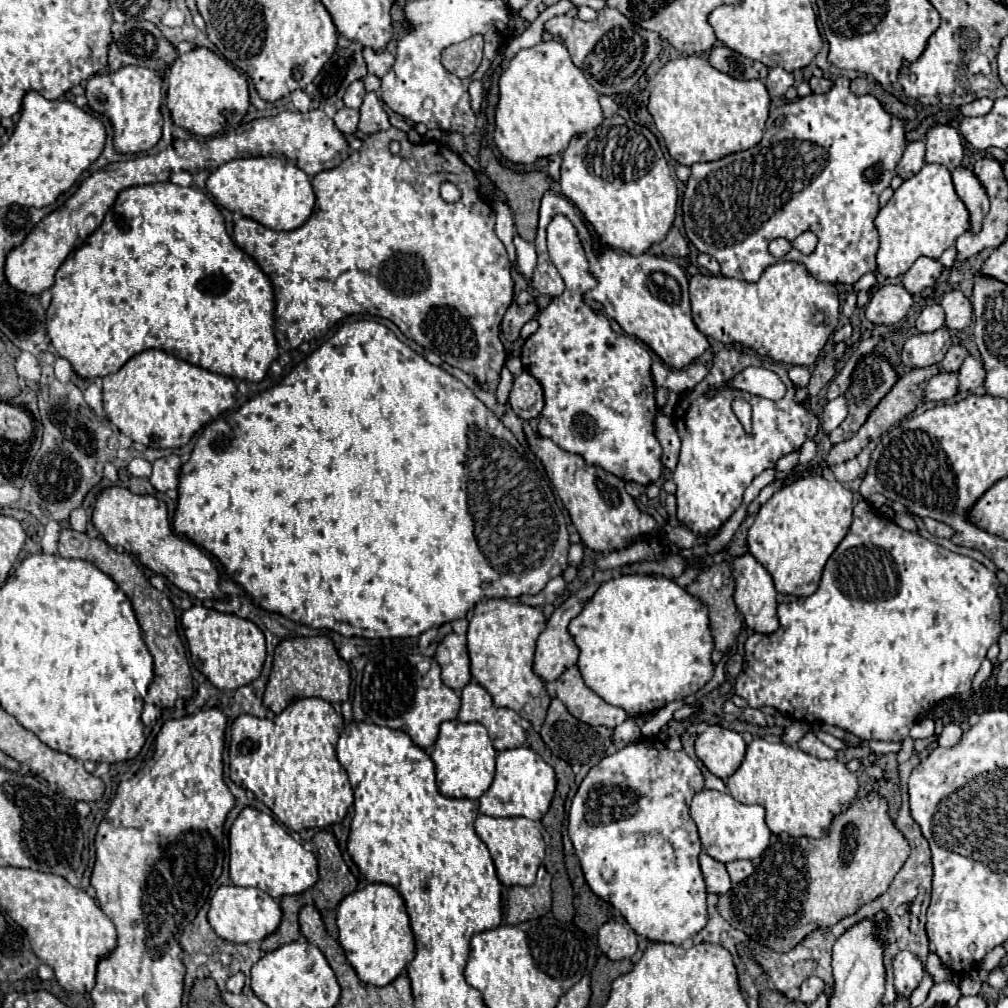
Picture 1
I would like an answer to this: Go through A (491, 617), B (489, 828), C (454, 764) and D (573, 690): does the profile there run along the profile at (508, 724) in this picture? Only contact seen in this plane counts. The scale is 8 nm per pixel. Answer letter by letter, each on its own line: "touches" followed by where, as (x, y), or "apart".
A: touches (492, 699)
B: apart
C: touches (483, 727)
D: apart

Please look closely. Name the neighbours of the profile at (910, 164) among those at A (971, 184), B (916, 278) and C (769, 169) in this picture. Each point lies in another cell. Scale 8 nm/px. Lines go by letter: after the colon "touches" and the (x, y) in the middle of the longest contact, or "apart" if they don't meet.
A: apart
B: apart
C: touches (901, 158)

